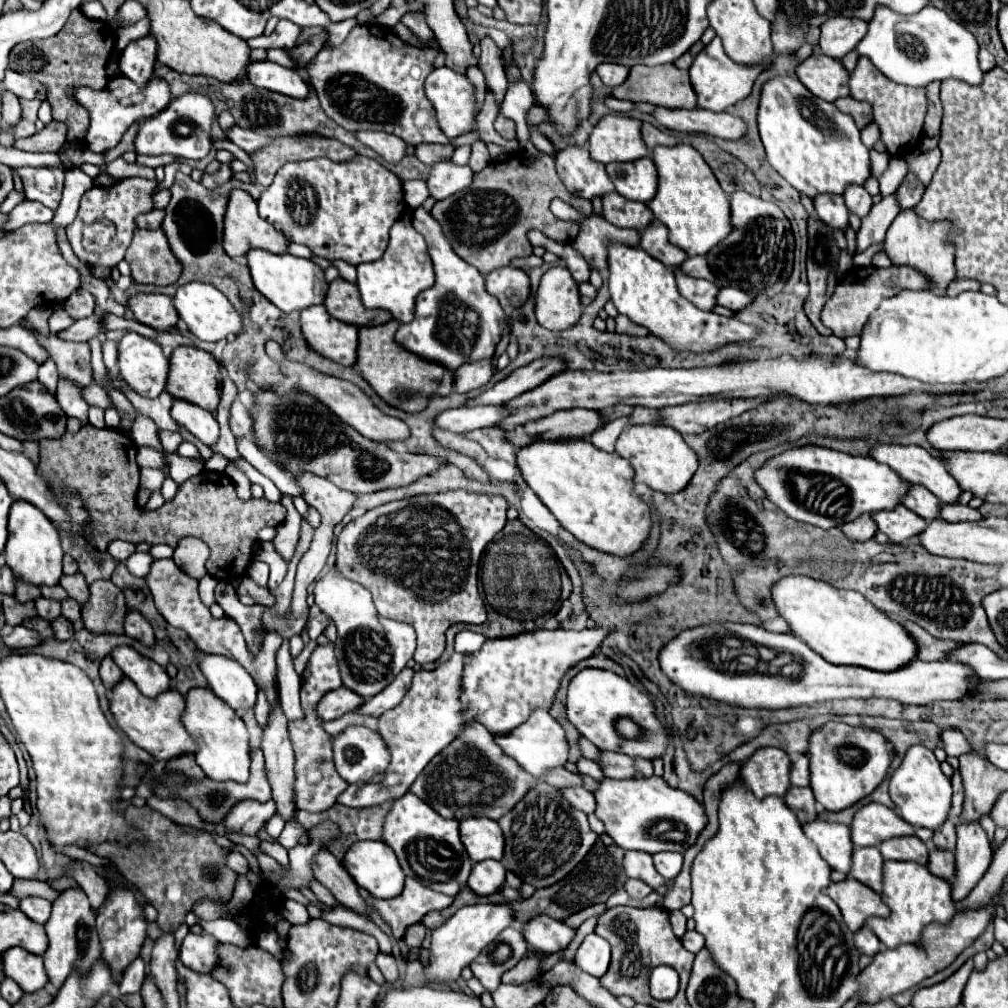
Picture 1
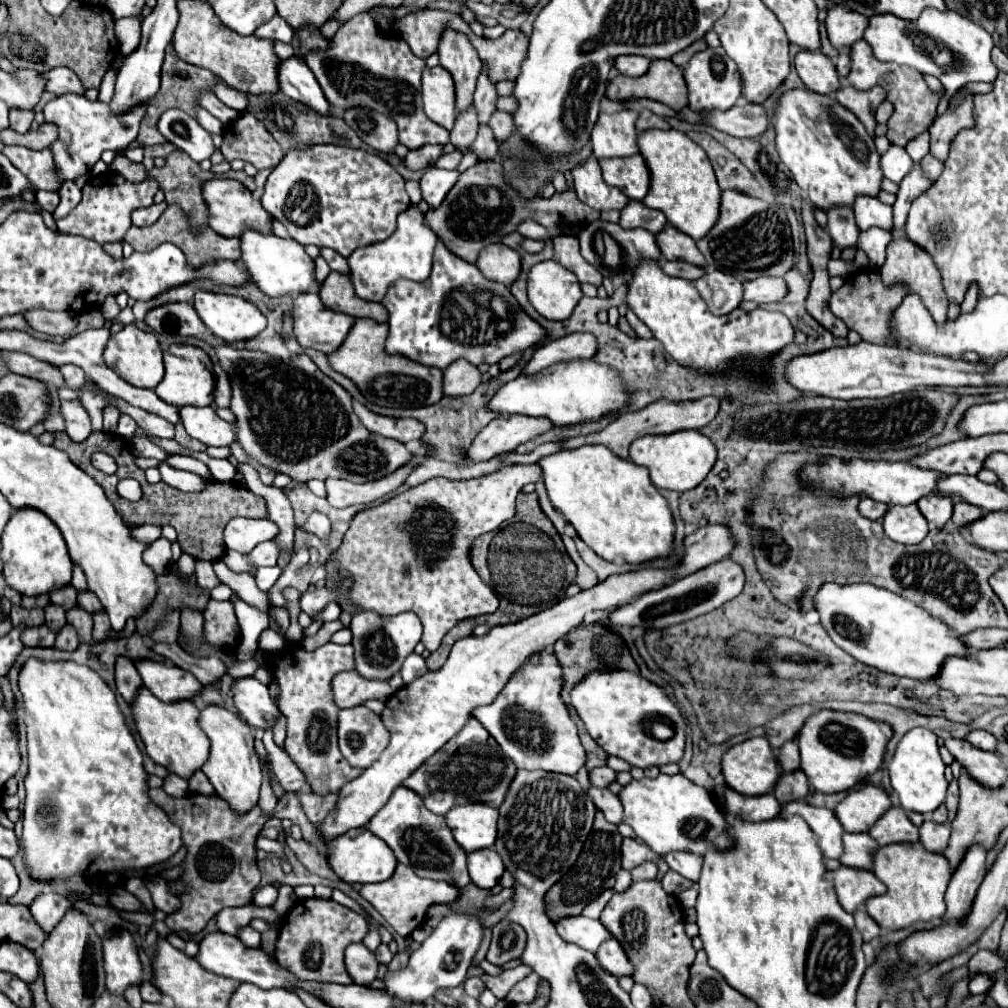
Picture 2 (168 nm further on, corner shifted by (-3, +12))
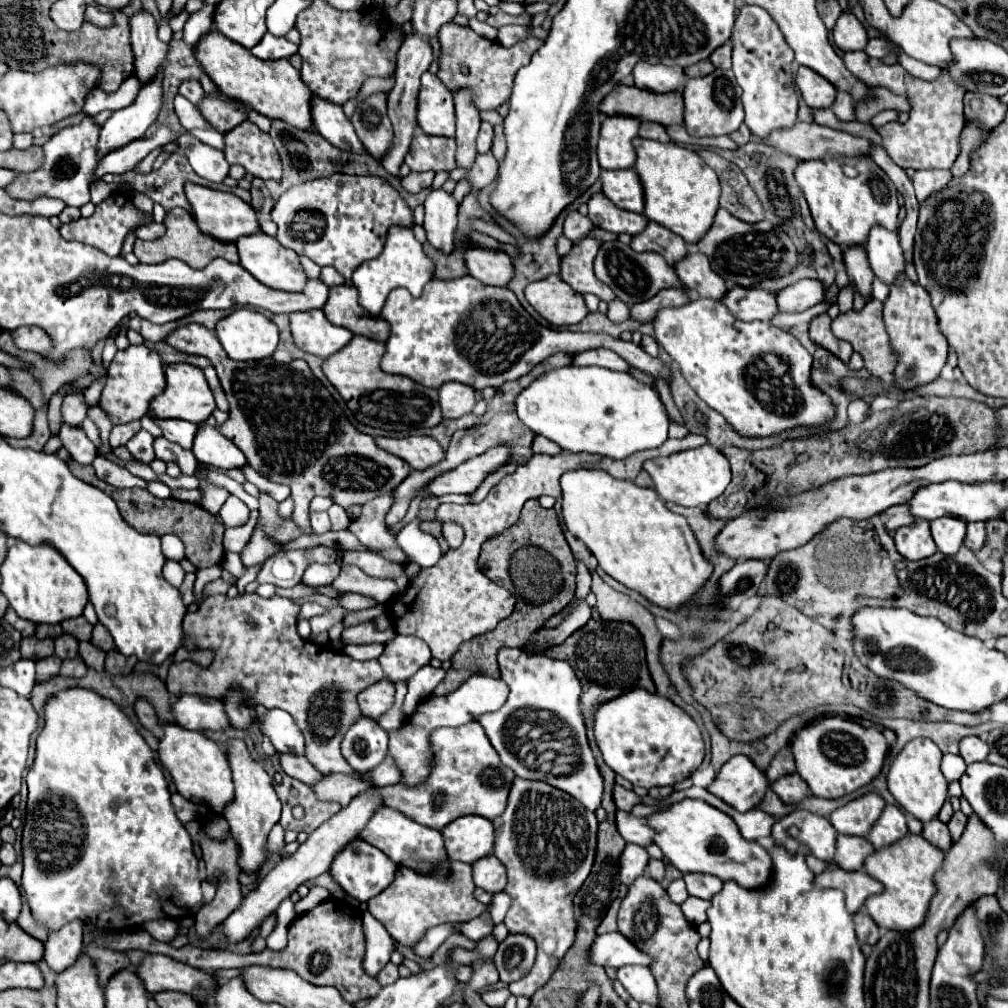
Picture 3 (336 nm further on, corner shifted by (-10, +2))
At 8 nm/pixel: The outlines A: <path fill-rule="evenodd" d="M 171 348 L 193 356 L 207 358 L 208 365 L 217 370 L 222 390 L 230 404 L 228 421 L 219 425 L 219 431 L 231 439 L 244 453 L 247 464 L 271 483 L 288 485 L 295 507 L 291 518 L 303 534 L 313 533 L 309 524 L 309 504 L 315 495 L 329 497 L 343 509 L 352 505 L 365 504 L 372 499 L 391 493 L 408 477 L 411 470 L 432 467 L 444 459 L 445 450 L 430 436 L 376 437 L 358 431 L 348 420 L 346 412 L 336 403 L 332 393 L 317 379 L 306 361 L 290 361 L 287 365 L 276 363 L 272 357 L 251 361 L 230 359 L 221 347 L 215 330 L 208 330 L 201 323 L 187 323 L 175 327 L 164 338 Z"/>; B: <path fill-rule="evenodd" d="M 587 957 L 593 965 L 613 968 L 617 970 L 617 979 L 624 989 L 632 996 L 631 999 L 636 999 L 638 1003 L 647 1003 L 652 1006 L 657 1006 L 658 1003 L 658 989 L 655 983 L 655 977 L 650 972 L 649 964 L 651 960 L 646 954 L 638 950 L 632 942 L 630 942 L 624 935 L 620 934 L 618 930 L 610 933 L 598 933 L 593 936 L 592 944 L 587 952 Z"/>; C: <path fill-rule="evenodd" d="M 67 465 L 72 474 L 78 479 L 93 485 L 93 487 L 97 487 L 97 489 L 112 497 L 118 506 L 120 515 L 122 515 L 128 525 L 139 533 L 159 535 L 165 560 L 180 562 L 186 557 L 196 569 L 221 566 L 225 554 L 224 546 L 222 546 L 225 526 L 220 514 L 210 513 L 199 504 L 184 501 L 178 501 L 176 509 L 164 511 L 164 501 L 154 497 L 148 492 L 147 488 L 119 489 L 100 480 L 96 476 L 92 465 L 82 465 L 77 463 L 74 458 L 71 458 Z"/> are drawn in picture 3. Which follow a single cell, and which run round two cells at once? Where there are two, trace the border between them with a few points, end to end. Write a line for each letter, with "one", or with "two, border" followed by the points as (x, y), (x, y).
A: two, border (375, 439), (374, 441), (379, 446), (399, 456), (411, 469)
B: two, border (648, 966), (630, 963), (623, 964), (616, 969)
C: two, border (160, 536), (166, 533), (175, 534), (183, 544), (185, 556)

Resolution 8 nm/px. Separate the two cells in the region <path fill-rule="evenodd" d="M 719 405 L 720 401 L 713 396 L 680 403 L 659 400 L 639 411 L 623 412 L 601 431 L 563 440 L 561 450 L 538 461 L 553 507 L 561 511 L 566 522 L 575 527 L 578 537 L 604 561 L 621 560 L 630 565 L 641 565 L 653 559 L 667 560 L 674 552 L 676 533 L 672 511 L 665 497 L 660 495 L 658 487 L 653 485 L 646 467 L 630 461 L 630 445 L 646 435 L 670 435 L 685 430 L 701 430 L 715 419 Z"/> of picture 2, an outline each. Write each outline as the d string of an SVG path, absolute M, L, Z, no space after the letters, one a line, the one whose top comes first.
M713 396L702 397L699 400L682 401L673 403L667 400L659 400L650 403L639 411L623 412L615 421L611 421L603 430L589 435L582 435L566 439L561 442L561 450L573 450L583 445L605 445L620 459L630 460L629 449L631 443L646 435L670 435L685 430L701 430L715 419L719 412L720 401Z
M583 445L573 450L559 450L538 461L551 503L567 523L571 523L585 544L598 557L609 562L641 565L653 559L667 560L674 552L676 527L667 500L653 485L646 467L620 459L605 445Z

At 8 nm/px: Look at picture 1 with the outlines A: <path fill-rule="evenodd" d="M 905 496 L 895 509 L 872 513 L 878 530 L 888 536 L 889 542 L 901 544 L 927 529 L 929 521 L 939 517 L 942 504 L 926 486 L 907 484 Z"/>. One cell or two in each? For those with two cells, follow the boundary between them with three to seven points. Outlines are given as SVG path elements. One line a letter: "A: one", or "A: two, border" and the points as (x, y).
A: two, border (900, 504), (903, 504), (928, 522)

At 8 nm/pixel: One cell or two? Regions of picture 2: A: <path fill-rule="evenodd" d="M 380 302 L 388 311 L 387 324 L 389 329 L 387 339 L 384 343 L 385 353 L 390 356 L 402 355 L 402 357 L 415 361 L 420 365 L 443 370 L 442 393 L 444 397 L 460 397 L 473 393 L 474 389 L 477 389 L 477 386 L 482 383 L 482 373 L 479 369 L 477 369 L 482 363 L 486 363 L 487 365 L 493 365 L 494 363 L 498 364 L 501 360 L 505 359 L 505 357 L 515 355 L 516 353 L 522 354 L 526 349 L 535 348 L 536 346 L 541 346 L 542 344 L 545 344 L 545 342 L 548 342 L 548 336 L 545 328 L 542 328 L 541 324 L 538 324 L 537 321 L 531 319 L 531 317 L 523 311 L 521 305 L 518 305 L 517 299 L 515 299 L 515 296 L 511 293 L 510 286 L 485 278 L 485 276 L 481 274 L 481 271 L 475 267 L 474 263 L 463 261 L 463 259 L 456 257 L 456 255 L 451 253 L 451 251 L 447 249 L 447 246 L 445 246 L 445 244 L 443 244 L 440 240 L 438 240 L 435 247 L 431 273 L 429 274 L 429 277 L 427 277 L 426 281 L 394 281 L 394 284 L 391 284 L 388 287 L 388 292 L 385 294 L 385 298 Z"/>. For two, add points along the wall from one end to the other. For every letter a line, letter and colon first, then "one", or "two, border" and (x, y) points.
A: two, border (477, 367), (467, 360), (458, 359), (451, 362), (443, 370)

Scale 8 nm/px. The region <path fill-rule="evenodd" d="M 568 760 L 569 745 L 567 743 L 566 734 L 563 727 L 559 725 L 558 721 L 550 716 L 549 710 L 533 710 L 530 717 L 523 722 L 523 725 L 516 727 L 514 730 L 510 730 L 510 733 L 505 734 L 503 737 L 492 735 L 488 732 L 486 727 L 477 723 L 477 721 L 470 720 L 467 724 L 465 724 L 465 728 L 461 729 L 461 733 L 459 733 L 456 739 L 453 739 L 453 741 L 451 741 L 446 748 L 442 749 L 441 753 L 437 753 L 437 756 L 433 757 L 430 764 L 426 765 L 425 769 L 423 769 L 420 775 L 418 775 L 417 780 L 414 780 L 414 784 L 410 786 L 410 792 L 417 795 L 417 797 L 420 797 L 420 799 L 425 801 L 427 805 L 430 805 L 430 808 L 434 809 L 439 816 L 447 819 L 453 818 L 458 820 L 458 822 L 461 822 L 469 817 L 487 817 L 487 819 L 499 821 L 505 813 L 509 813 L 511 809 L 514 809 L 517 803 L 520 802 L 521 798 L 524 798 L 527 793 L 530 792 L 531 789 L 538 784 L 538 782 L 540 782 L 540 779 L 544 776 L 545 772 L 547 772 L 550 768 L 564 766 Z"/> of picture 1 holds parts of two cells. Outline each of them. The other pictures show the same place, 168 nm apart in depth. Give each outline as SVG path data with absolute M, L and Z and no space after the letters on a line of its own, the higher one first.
M535 709L523 725L503 737L495 736L495 744L512 757L530 776L541 779L550 768L564 766L569 760L569 745L563 727L550 716L549 710Z
M470 720L456 739L426 765L410 786L410 792L447 819L461 822L469 817L487 817L499 821L505 813L514 809L540 779L530 776L517 761L506 756L494 739L495 735L489 733L486 727Z

